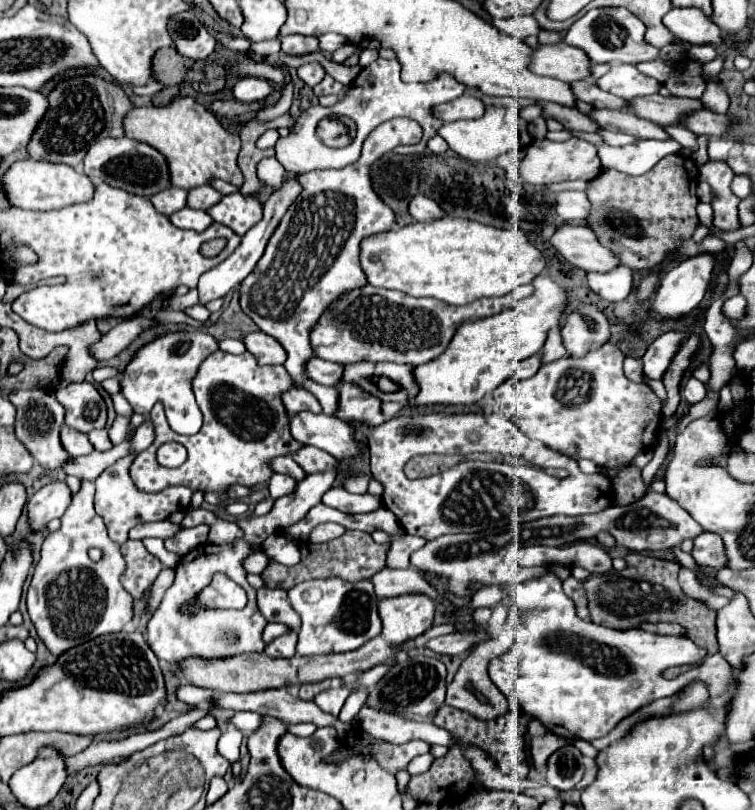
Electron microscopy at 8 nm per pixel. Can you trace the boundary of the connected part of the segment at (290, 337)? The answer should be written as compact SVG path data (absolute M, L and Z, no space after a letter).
M391 119L373 129L363 143L357 163L343 169L317 169L299 175L303 193L289 207L279 227L271 235L257 267L241 281L239 299L245 315L267 335L275 337L287 351L285 369L301 389L313 393L325 415L339 409L339 391L313 383L305 375L305 363L315 357L309 333L325 309L345 291L367 285L359 265L359 243L365 237L385 233L395 225L395 213L373 191L371 165L397 145L417 143L421 139L419 123L411 119Z

